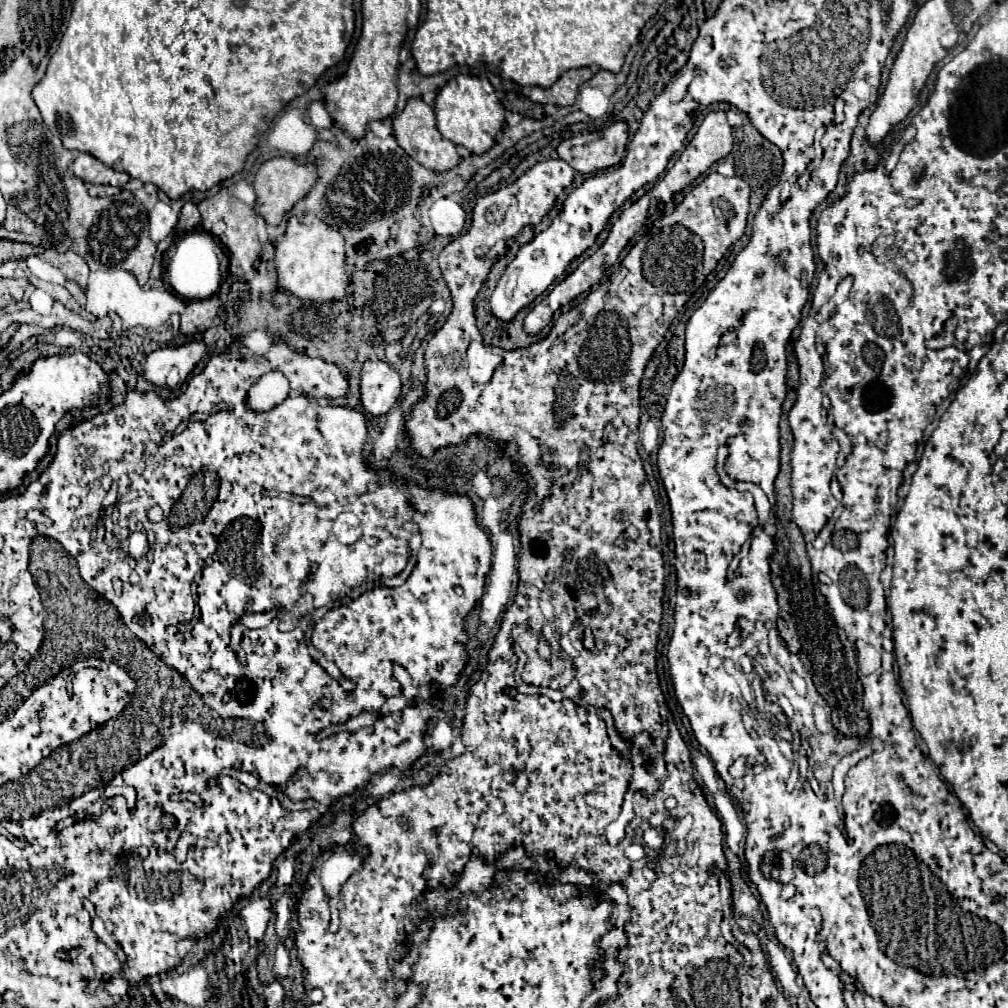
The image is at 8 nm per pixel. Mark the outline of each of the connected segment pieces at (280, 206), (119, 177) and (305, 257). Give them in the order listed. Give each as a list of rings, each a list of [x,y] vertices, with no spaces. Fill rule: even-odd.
[[[271,158],[271,160],[263,162],[261,168],[257,170],[257,176],[253,182],[253,186],[257,190],[257,214],[263,216],[269,226],[277,226],[281,222],[281,218],[287,212],[291,212],[295,202],[307,196],[307,192],[313,188],[317,178],[319,176],[317,176],[315,162],[299,164],[293,158]]]
[[[79,154],[71,164],[71,172],[89,184],[123,186],[131,178],[127,172],[117,172],[117,170],[105,166],[101,160],[93,158],[91,154]]]
[[[311,212],[289,218],[287,232],[275,246],[275,266],[279,274],[279,286],[299,296],[303,302],[341,300],[345,296],[349,274],[345,270],[343,234]]]

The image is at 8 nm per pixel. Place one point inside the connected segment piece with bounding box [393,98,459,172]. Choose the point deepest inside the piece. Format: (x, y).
(414, 129)

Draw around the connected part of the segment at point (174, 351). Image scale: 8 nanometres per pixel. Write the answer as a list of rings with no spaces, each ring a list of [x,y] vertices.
[[[191,340],[181,346],[157,348],[147,356],[143,376],[155,386],[177,386],[181,384],[195,364],[205,356],[203,340]]]

